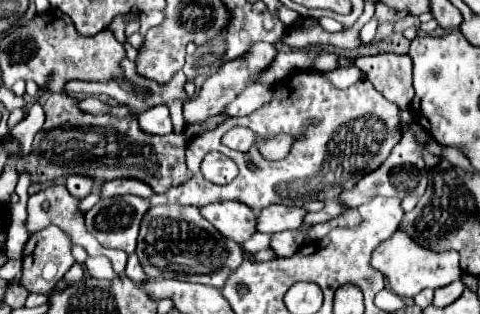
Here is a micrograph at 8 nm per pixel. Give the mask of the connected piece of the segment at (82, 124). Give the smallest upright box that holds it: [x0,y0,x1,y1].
[17,94,192,194]

